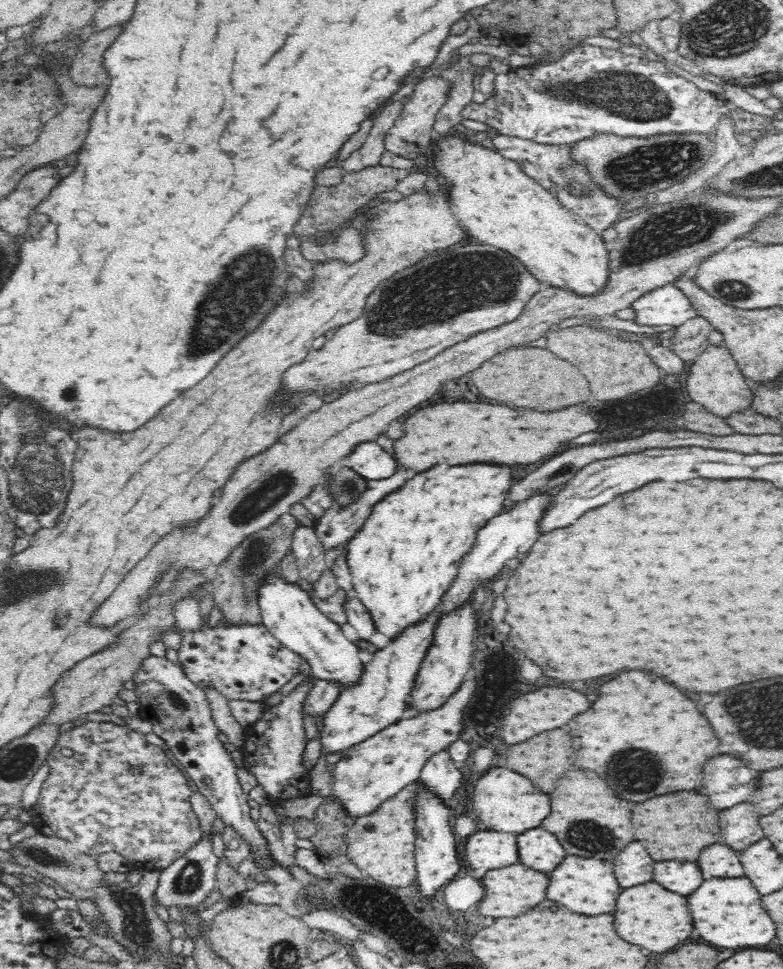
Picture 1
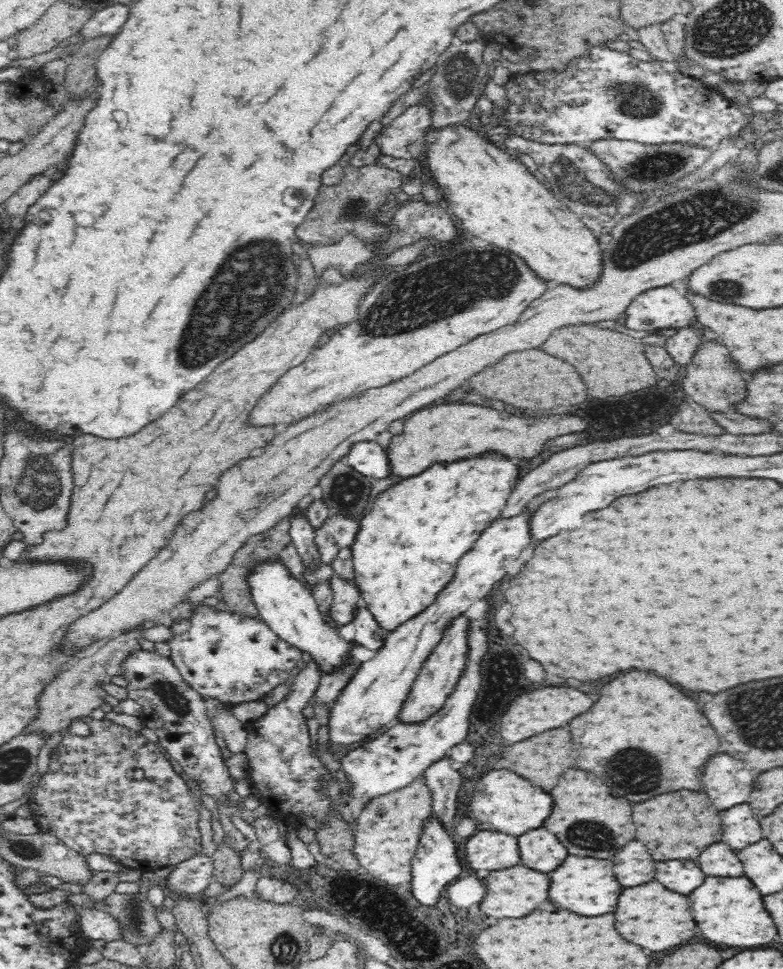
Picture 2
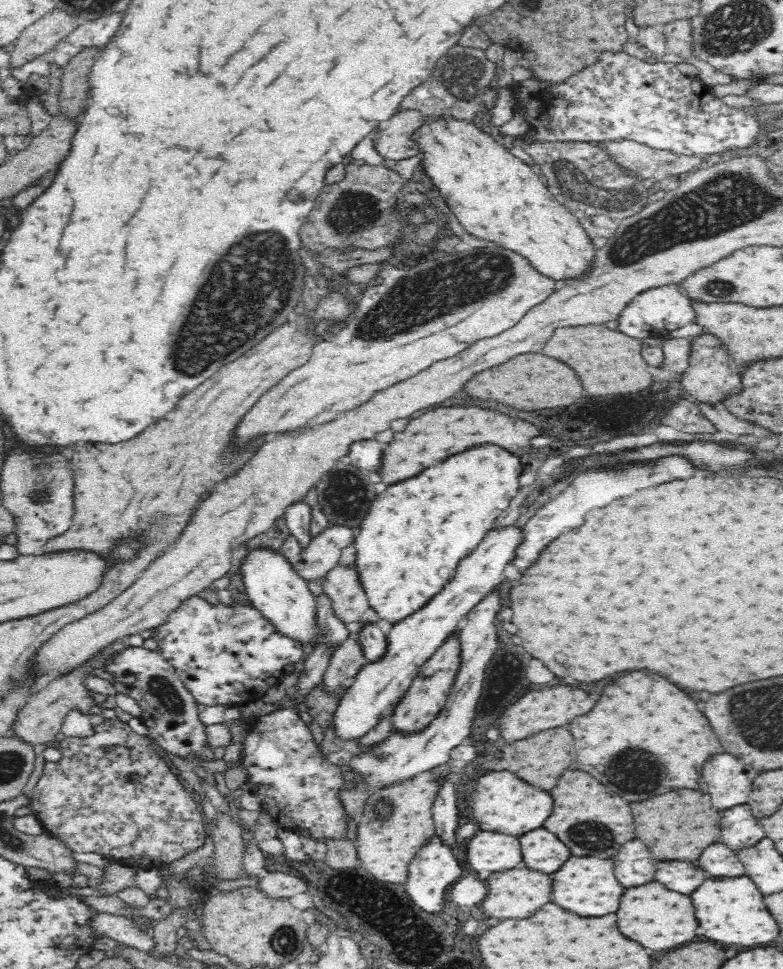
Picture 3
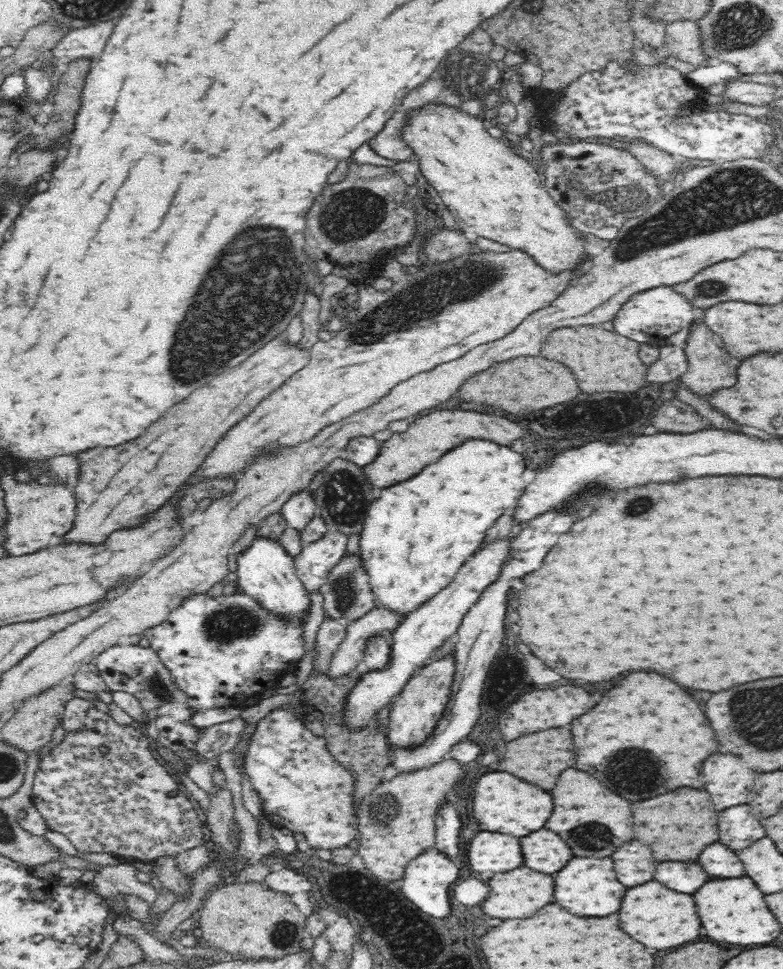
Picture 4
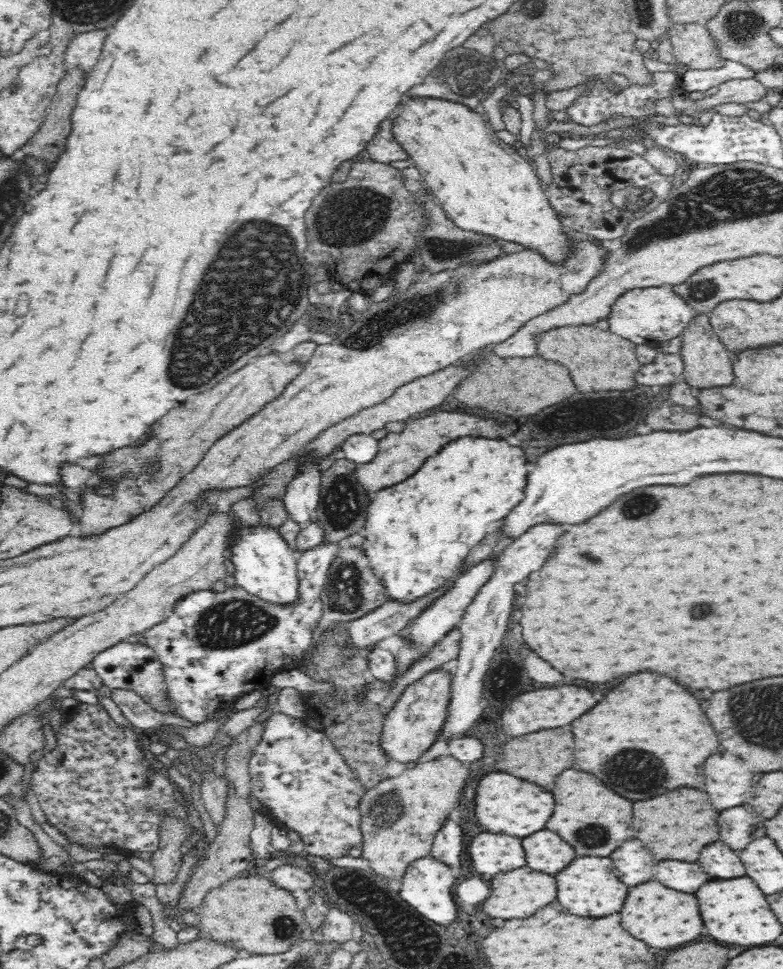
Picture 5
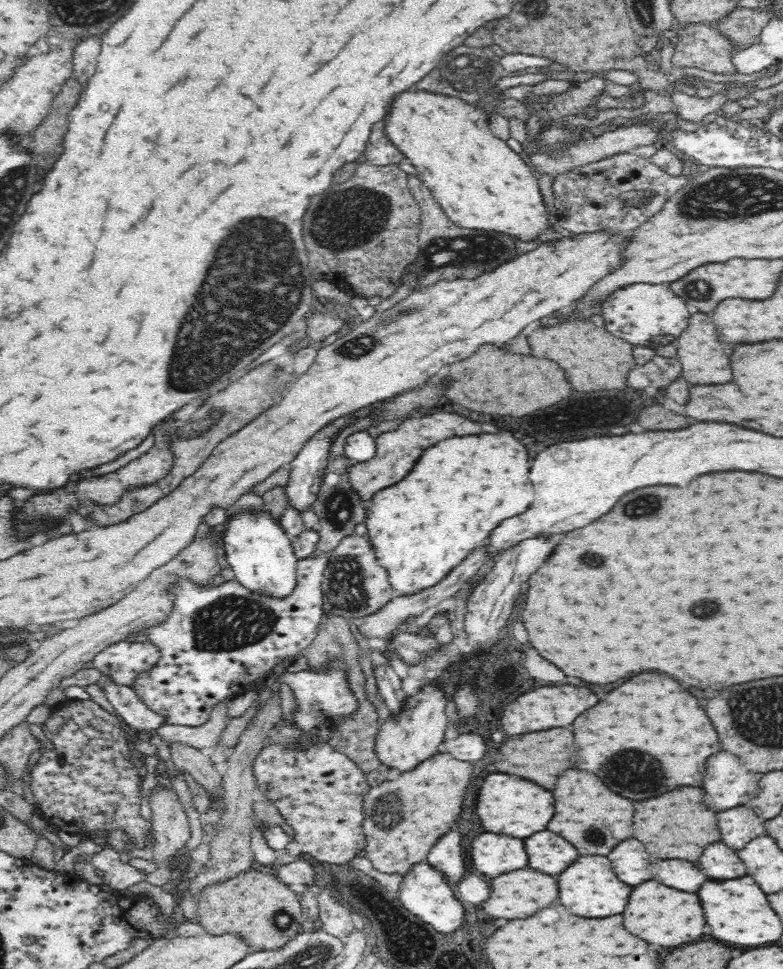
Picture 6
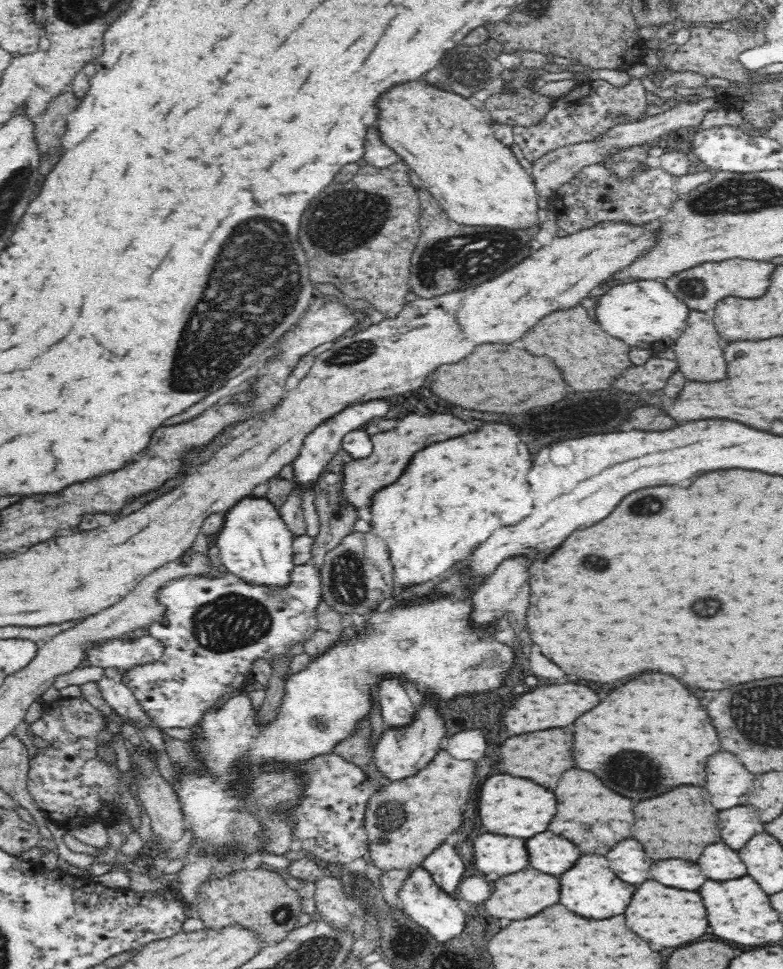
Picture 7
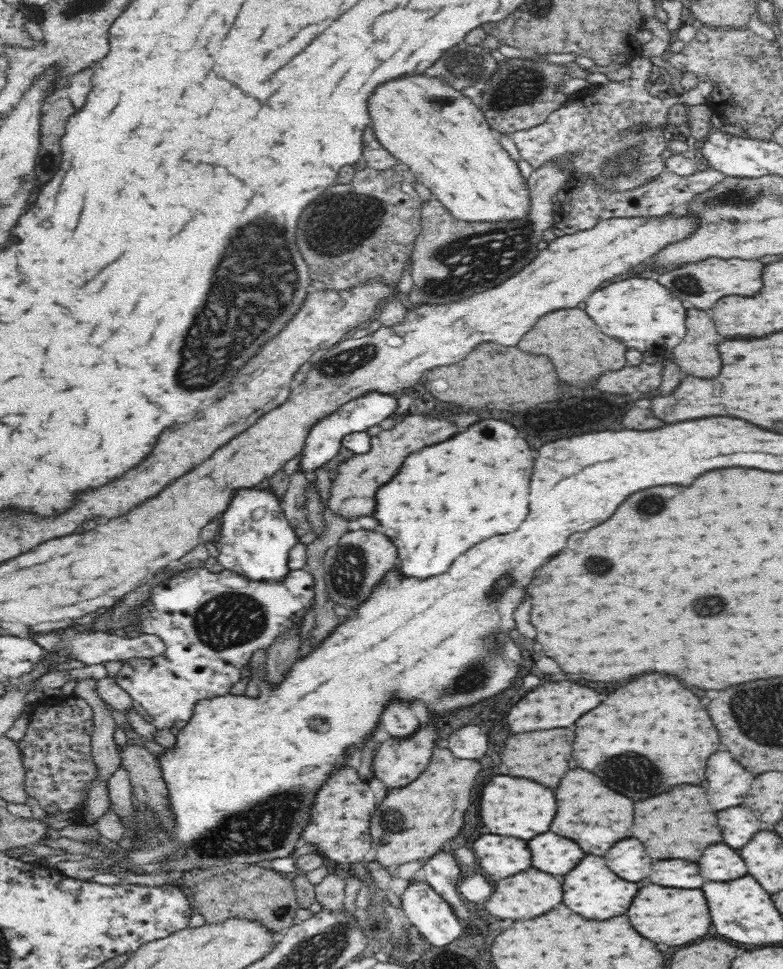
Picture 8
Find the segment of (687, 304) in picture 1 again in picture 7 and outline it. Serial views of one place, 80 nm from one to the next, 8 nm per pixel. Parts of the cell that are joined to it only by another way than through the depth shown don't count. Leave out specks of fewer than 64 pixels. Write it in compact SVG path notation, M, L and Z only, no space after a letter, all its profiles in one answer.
M640 280L612 285L599 293L598 320L600 326L630 346L658 352L664 346L672 346L684 332L691 311L661 281Z

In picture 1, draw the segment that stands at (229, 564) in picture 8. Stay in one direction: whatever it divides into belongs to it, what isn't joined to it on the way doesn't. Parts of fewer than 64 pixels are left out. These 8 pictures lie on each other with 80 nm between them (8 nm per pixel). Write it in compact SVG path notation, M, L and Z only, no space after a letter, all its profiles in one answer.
M279 573L268 576L260 588L262 624L283 646L295 652L304 660L305 670L317 680L337 684L340 690L347 690L360 683L365 664L360 656L360 645L350 641L336 624L320 612L314 604L310 591L302 583L288 584Z

